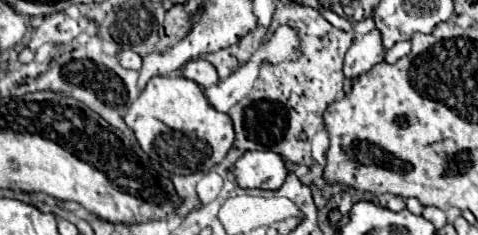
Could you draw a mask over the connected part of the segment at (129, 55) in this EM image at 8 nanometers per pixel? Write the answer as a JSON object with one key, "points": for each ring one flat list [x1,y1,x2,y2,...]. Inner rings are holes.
{"points":[[133,50,119,52,119,62,121,62,123,68,129,68,129,70,139,70,141,68,141,56]]}

